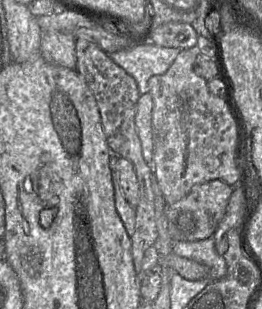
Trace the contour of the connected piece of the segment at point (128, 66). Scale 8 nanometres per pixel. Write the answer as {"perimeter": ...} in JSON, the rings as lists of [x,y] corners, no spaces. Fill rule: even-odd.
{"perimeter":[[[147,41],[130,45],[114,53],[111,59],[137,82],[140,95],[149,92],[148,80],[154,75],[164,74],[183,49],[161,47]]]}

